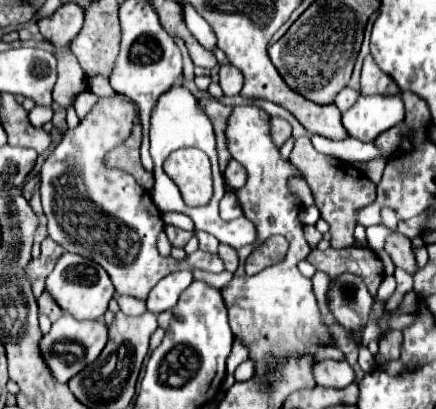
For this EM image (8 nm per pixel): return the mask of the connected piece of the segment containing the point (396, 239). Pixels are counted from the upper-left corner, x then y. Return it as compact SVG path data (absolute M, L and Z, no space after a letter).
M395 232L395 234L391 234L387 238L385 250L391 256L391 260L395 262L395 266L403 268L411 276L417 272L417 260L415 260L415 254L411 250L411 240L409 238L405 238L399 232Z

